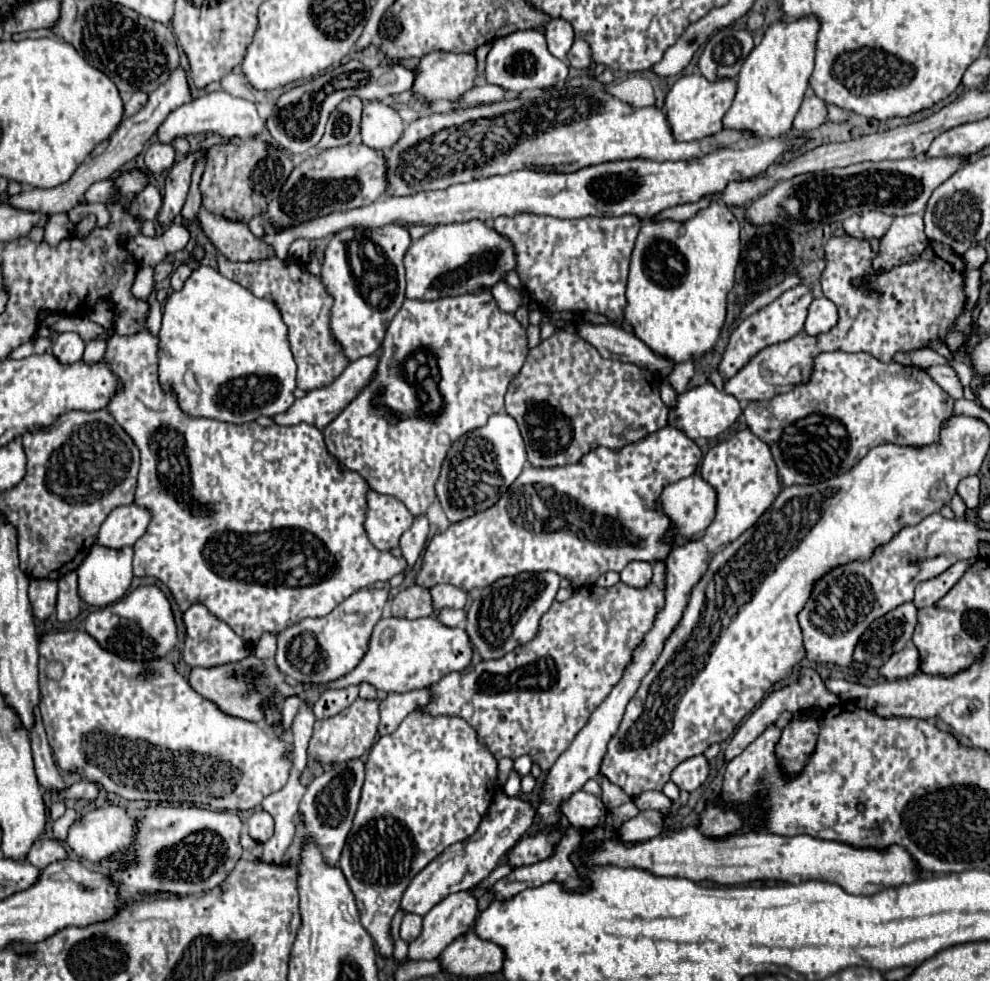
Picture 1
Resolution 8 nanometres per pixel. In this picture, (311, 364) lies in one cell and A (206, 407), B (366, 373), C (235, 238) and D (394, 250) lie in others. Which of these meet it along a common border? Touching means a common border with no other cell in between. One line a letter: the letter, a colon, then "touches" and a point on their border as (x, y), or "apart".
A: touches (275, 307)
B: touches (332, 381)
C: touches (242, 260)
D: touches (330, 318)

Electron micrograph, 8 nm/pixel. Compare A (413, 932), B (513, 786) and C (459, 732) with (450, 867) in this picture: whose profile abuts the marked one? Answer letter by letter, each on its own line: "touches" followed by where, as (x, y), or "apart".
A: touches (414, 913)
B: touches (511, 796)
C: touches (444, 849)

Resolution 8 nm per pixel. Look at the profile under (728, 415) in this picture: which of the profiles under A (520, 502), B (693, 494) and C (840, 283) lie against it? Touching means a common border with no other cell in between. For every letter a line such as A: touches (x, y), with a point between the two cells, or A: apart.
A: touches (681, 431)
B: apart
C: touches (733, 397)

